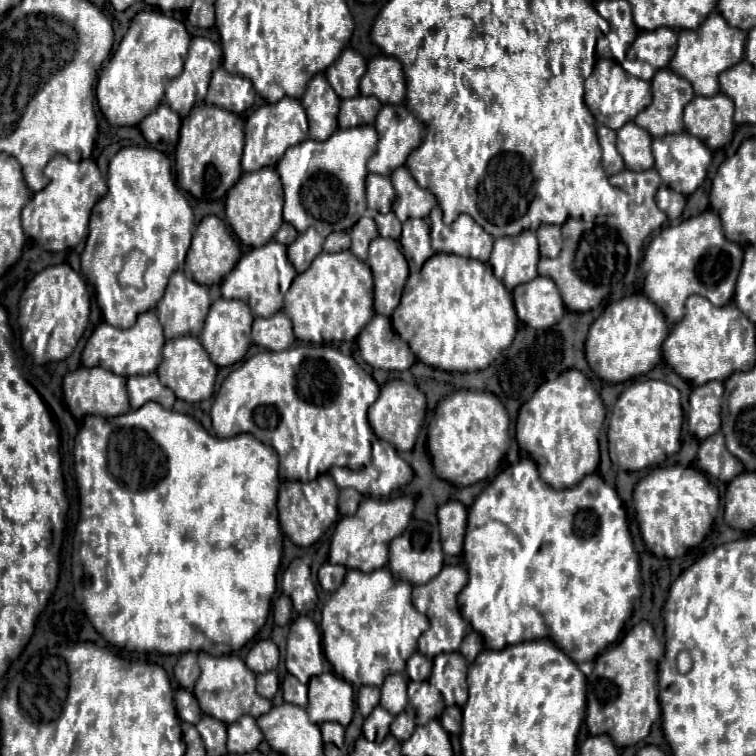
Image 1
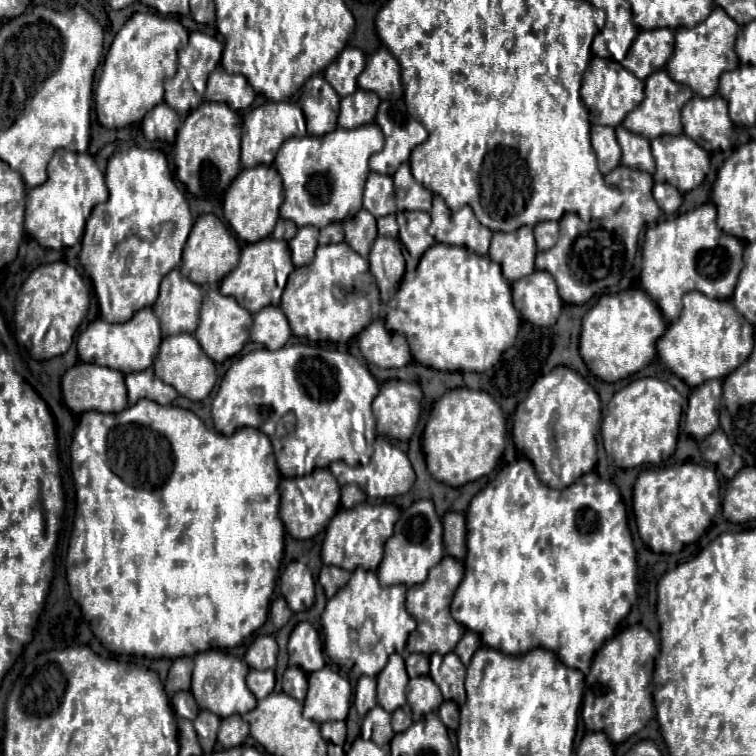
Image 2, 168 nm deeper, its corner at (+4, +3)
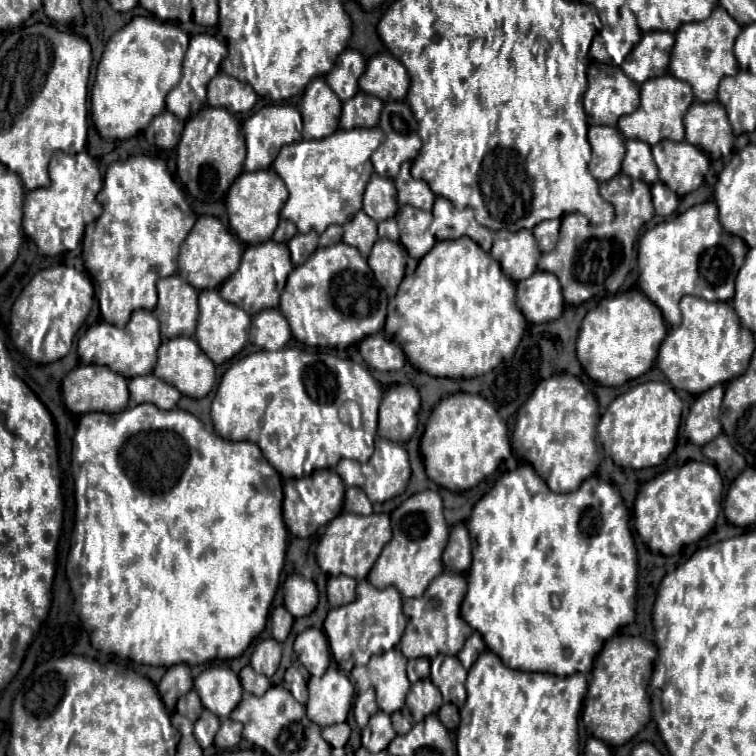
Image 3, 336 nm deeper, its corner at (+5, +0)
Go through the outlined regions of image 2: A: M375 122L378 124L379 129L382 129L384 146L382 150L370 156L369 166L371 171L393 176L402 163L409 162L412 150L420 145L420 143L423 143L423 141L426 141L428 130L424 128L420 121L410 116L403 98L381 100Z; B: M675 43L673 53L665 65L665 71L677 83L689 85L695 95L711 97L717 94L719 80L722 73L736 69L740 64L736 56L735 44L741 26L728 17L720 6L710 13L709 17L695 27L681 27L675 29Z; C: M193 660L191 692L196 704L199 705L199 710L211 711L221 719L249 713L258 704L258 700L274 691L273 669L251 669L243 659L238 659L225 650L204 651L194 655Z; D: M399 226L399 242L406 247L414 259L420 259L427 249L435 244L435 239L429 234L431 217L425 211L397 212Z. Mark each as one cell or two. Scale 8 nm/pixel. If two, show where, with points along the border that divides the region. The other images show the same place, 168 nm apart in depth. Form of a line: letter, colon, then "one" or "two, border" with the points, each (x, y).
A: one
B: one
C: two, border (249, 668), (245, 676), (245, 683), (257, 700)
D: one

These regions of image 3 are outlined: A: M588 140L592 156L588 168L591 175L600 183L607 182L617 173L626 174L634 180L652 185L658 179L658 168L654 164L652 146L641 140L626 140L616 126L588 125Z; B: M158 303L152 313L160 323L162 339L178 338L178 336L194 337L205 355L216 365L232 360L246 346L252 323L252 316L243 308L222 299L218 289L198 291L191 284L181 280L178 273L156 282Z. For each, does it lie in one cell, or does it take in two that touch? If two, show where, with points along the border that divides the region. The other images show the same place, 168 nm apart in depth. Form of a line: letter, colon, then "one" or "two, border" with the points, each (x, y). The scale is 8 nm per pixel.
A: two, border (626, 140), (624, 142), (625, 152), (621, 162), (622, 172)
B: two, border (198, 291), (198, 316), (194, 336)

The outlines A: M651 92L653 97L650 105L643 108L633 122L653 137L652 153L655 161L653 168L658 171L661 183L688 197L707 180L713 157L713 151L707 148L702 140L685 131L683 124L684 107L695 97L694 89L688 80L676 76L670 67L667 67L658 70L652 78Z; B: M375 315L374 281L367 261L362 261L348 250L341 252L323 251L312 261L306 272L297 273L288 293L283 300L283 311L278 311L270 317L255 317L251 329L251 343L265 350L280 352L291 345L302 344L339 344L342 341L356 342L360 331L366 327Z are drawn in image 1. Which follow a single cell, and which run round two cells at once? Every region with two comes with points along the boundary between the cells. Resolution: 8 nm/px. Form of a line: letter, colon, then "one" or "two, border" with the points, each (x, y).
A: two, border (684, 131), (667, 133), (653, 138)
B: two, border (282, 311), (289, 317), (296, 341)

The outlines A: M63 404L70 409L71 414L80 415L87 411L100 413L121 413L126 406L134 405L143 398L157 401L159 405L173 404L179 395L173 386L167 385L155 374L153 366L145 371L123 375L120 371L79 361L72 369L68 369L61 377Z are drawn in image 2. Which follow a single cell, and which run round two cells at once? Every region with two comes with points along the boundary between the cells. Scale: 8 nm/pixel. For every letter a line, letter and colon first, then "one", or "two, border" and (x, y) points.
A: two, border (125, 375), (126, 398), (129, 404)

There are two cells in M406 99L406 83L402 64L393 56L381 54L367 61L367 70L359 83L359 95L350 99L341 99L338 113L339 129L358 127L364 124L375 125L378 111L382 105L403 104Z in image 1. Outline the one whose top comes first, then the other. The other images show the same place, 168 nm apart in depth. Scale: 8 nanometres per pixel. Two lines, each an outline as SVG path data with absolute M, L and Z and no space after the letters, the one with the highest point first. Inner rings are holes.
M381 54L367 61L367 70L359 83L359 95L377 96L378 100L386 104L403 104L406 99L406 83L402 64L393 56Z
M358 95L350 99L341 99L338 113L339 129L358 127L364 124L375 125L378 111L383 102L377 96Z

